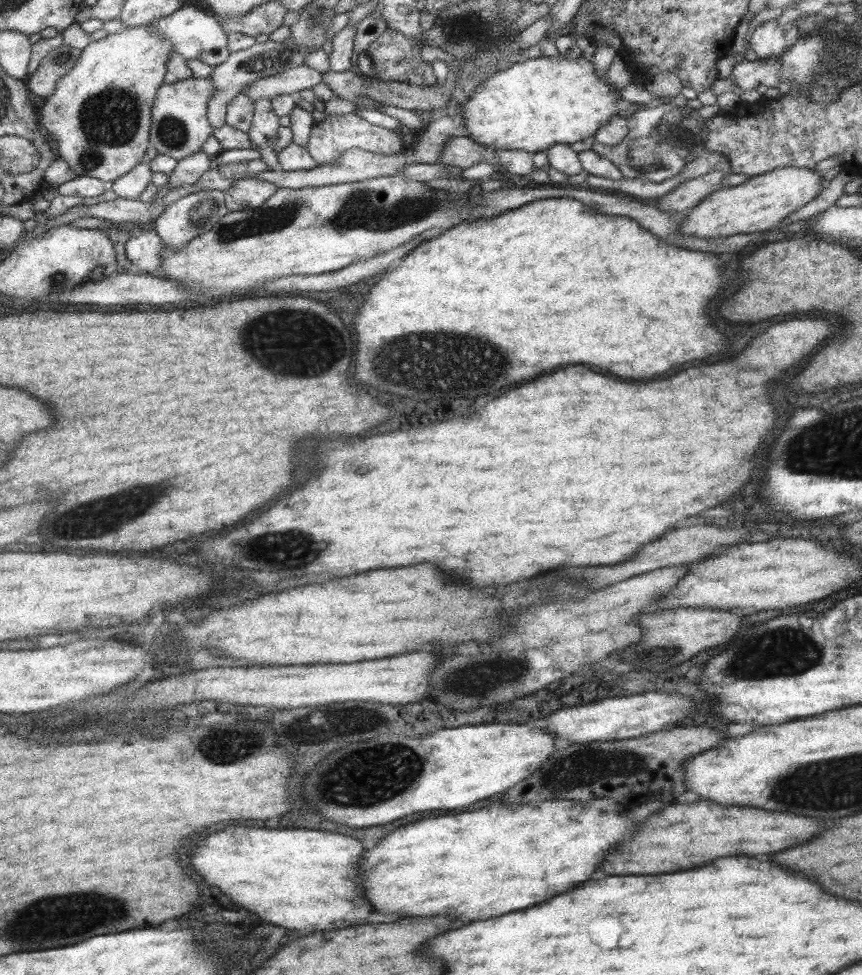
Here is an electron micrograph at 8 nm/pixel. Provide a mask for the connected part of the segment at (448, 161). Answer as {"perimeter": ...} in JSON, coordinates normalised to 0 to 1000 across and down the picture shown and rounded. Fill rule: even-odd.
{"perimeter":[[[543,139],[521,141],[514,147],[508,165],[519,170],[544,172],[557,165],[573,168],[574,175],[584,175],[573,155],[565,150],[549,146]]]}

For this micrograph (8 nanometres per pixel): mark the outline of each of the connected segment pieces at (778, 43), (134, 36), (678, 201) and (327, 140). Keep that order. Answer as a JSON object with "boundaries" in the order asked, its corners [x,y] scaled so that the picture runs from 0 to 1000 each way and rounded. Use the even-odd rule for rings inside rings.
{"boundaries":[[[[899,19],[887,22],[878,28],[869,39],[869,49],[878,56],[882,63],[885,61],[901,61],[912,49],[908,28],[903,28]]],[[[174,26],[162,28],[148,28],[140,33],[124,35],[119,40],[107,42],[107,44],[96,52],[94,61],[78,79],[70,80],[66,85],[65,94],[55,101],[48,114],[48,129],[52,131],[56,137],[60,138],[60,144],[67,149],[67,162],[73,163],[84,172],[85,178],[90,181],[107,181],[119,187],[132,188],[143,179],[147,179],[154,172],[161,170],[171,163],[171,152],[176,150],[174,139],[176,138],[176,115],[182,103],[186,90],[193,85],[191,78],[195,74],[196,59],[204,52],[200,42],[190,39],[188,35],[181,33],[181,29]]],[[[827,175],[806,183],[794,185],[762,205],[762,213],[769,217],[792,217],[795,213],[804,213],[823,198],[834,193],[833,189],[840,176]]],[[[413,114],[398,118],[379,118],[374,124],[368,124],[357,137],[355,153],[368,169],[389,167],[391,163],[406,152],[415,152],[439,159],[457,159],[465,156],[465,144],[458,134],[433,129],[413,118]]]]}

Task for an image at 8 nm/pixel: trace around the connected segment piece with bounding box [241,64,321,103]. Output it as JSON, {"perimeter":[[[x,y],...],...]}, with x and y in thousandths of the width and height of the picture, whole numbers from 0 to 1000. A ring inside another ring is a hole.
{"perimeter":[[[349,66],[320,78],[302,80],[288,86],[280,95],[290,98],[296,106],[304,101],[318,102],[328,96],[343,98],[347,92],[365,88],[371,80],[371,75]]]}

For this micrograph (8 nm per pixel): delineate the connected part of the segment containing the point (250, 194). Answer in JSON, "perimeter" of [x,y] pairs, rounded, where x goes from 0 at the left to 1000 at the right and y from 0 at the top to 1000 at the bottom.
{"perimeter":[[[300,182],[281,183],[262,196],[262,207],[267,216],[302,213],[324,194],[320,189]]]}

